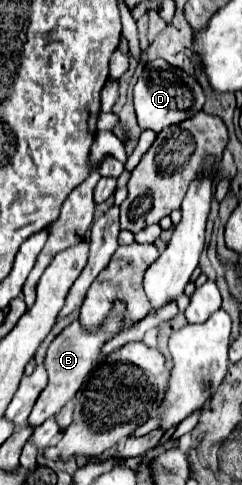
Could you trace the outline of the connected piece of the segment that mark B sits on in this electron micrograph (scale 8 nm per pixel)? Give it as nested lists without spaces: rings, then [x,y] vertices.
[[[116,300],[116,304],[112,304],[108,316],[104,318],[104,322],[96,328],[96,332],[88,332],[80,320],[74,320],[70,326],[66,326],[56,340],[52,340],[46,358],[44,358],[44,368],[48,372],[48,384],[44,388],[44,392],[38,396],[34,410],[28,418],[30,426],[40,426],[46,418],[54,416],[66,402],[70,402],[76,392],[80,390],[82,382],[86,380],[88,372],[92,370],[92,366],[98,362],[98,358],[102,356],[102,346],[112,340],[116,334],[120,334],[120,330],[124,328],[124,314],[126,314],[126,304],[122,300]]]

